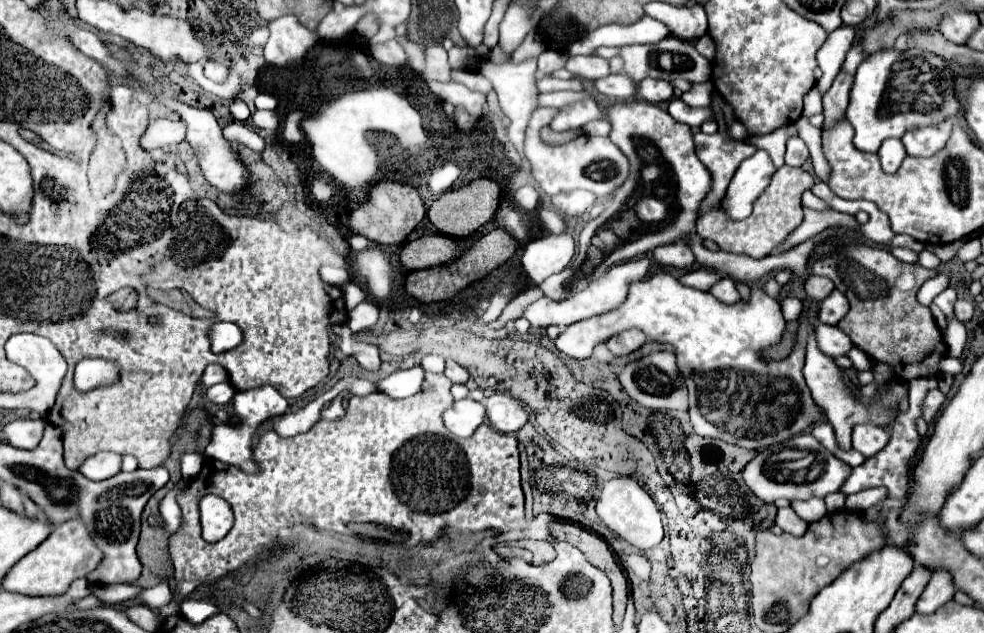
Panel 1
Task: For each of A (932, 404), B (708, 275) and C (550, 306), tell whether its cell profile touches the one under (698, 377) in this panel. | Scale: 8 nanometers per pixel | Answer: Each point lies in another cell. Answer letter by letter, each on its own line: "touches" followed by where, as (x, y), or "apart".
A: apart
B: touches (692, 286)
C: touches (611, 310)

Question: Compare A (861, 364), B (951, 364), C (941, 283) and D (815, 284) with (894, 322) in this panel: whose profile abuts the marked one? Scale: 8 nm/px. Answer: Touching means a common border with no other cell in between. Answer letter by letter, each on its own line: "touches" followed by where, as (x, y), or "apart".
A: touches (865, 352)
B: touches (940, 361)
C: touches (920, 288)
D: touches (824, 276)

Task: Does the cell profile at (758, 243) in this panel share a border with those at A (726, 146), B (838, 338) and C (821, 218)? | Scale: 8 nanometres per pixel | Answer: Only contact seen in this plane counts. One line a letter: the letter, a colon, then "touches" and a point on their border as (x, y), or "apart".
A: touches (710, 207)
B: apart
C: touches (795, 228)

